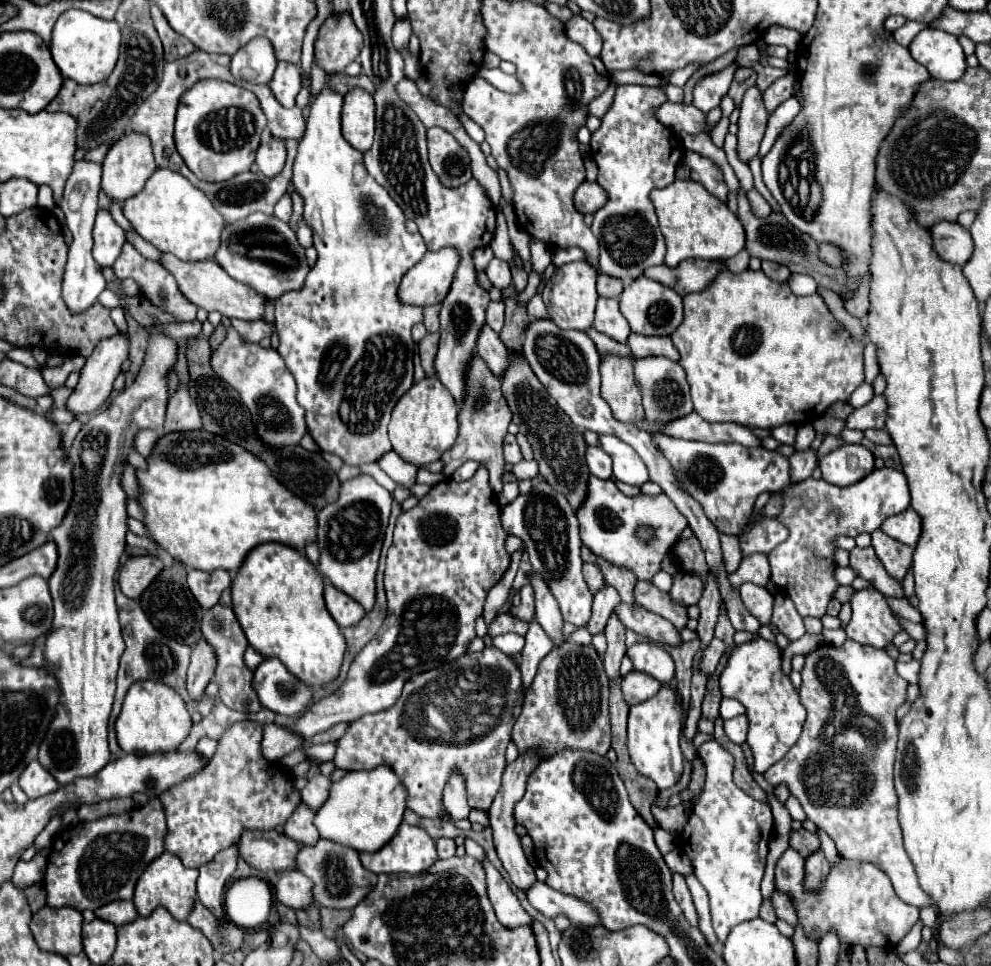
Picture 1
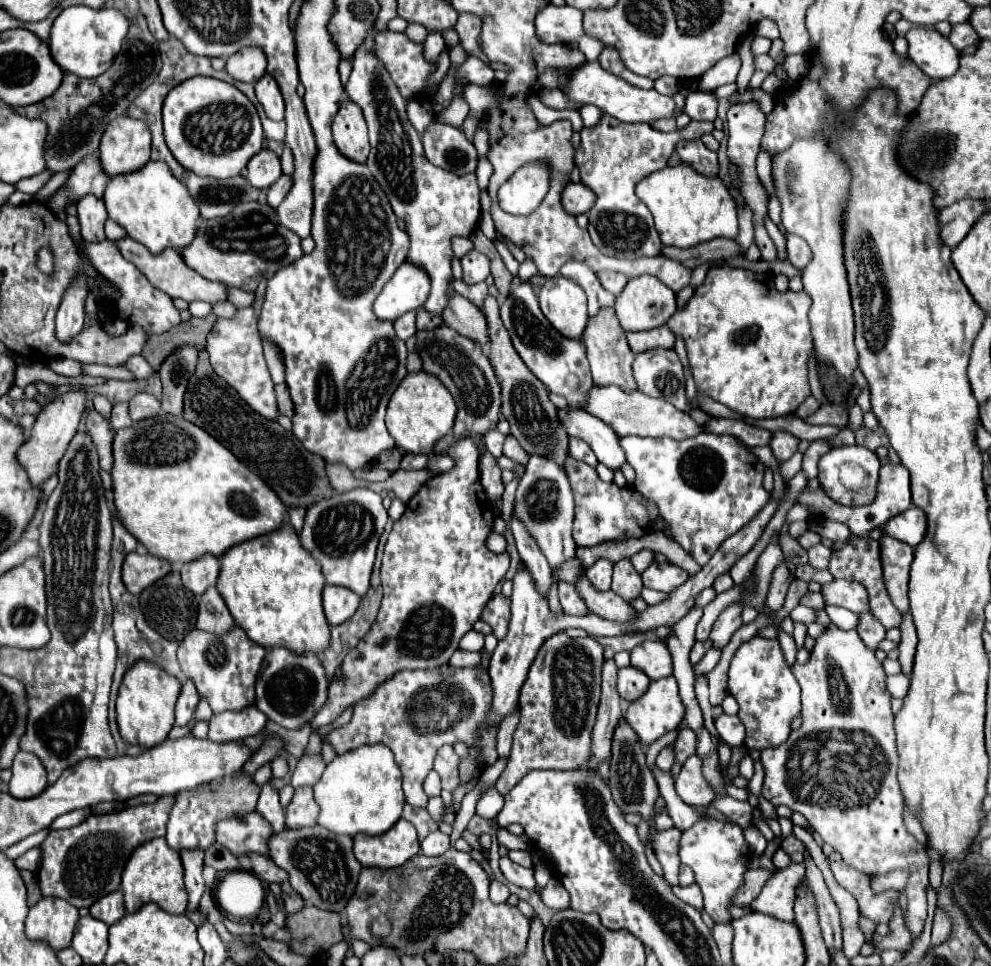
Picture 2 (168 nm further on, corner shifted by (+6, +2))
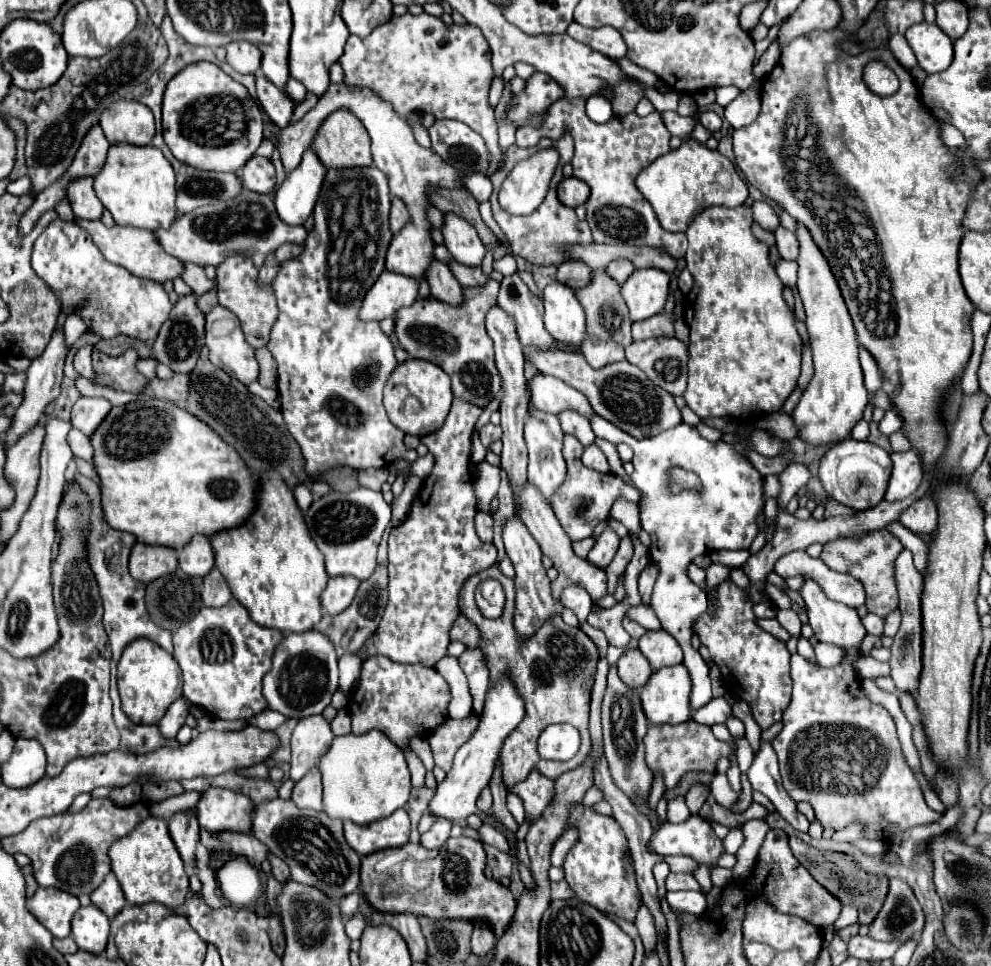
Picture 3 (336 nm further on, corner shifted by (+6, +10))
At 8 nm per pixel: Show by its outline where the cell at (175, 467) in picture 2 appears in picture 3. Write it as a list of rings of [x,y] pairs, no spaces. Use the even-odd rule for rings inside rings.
[[[149,397],[149,399],[135,399],[127,405],[119,405],[113,407],[107,417],[101,421],[101,425],[91,433],[91,445],[93,445],[93,467],[97,471],[99,477],[99,487],[101,487],[101,507],[103,507],[103,517],[109,523],[109,527],[117,529],[117,531],[127,531],[131,535],[137,537],[137,541],[143,541],[147,545],[165,545],[165,547],[173,547],[173,549],[181,549],[185,543],[189,543],[189,539],[197,533],[201,535],[215,535],[217,531],[223,529],[231,529],[237,523],[243,523],[249,515],[251,515],[251,507],[255,501],[255,489],[257,489],[257,481],[253,477],[253,473],[247,469],[247,465],[241,461],[241,457],[237,455],[237,451],[227,445],[215,431],[211,431],[203,421],[199,421],[195,415],[189,415],[189,411],[177,407],[171,401],[165,399],[157,399],[157,397]]]

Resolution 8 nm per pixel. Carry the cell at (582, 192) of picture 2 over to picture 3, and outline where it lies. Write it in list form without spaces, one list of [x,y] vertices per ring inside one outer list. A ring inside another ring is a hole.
[[[565,177],[557,187],[557,197],[567,207],[583,205],[589,197],[589,185],[577,177]]]

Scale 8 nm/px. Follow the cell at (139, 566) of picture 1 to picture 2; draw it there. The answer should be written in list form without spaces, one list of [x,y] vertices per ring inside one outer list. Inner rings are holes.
[[[129,553],[123,561],[123,583],[129,593],[139,595],[145,587],[153,585],[169,571],[171,571],[171,563],[165,559],[159,559],[151,553],[145,555]]]

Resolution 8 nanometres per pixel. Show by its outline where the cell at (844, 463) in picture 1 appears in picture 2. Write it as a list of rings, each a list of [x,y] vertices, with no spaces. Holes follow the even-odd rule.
[[[859,445],[833,447],[829,453],[825,453],[819,459],[819,483],[825,489],[825,493],[841,505],[871,503],[873,497],[875,497],[877,473],[879,473],[877,455],[869,449],[865,449],[865,447],[859,447]]]

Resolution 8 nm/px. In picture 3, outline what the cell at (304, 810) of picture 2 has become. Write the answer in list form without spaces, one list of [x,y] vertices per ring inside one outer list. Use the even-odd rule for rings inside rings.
[[[313,767],[313,771],[309,771],[301,781],[295,783],[293,789],[293,803],[297,803],[297,807],[301,809],[323,809],[323,787],[321,787],[321,773],[317,767]]]

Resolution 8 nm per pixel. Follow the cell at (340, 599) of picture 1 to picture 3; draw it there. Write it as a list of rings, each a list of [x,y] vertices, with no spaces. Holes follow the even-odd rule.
[[[349,575],[329,577],[327,587],[321,593],[321,605],[325,613],[339,615],[341,611],[345,611],[345,607],[349,607],[349,603],[353,601],[357,587],[359,587],[359,579],[353,579]]]

